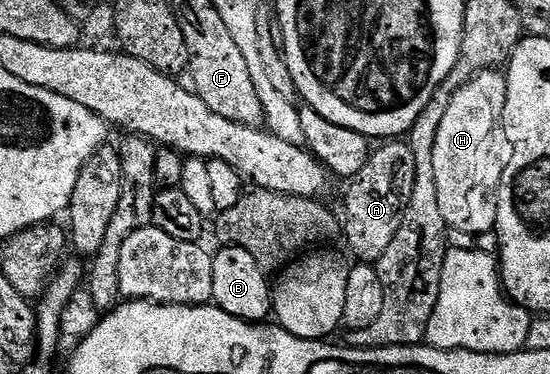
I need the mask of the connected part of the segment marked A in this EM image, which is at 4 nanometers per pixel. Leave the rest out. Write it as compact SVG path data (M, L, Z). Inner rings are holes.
M393 139L382 149L374 148L369 154L366 165L348 182L349 190L345 193L345 217L343 213L343 241L349 244L351 252L361 263L376 263L391 247L391 239L395 239L395 231L399 231L401 216L405 213L407 203L411 199L411 191L415 187L415 155L411 155L411 147L404 140Z

